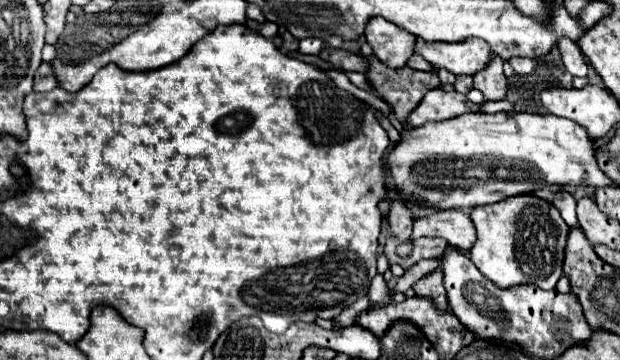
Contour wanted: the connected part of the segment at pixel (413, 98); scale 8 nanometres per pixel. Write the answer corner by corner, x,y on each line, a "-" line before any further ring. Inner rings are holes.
375,55
367,57
367,81
375,89
377,97
393,107
399,123
405,125
409,113
425,97
429,89
437,89
439,77
435,71
415,71
411,67
391,69
383,65

